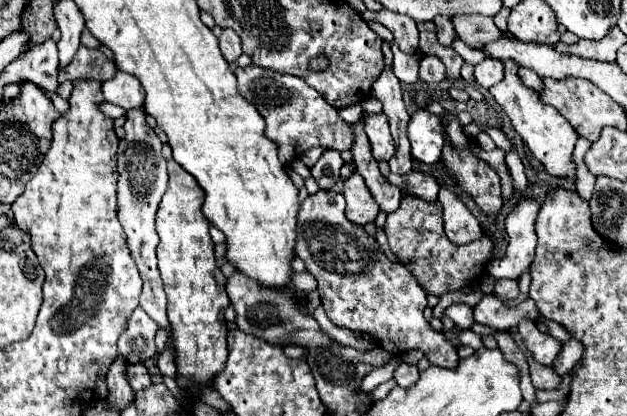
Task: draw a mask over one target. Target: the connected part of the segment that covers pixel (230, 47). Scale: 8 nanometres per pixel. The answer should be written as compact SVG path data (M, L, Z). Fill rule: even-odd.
M223 29L221 37L219 37L219 49L223 53L223 57L227 61L235 61L243 51L241 51L241 39L235 31L231 29Z

